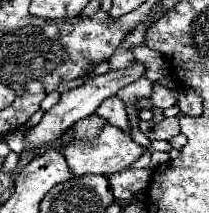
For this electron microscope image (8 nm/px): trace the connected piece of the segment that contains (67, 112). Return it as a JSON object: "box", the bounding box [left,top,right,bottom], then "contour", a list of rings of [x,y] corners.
{"box":[25,62,145,150],"contour":[[[137,62],[137,64],[133,64],[131,68],[125,68],[125,70],[121,70],[121,72],[107,72],[107,74],[103,74],[103,76],[89,78],[89,80],[83,82],[81,86],[77,86],[77,88],[73,88],[73,90],[69,90],[69,92],[63,92],[61,98],[59,98],[59,102],[57,102],[51,110],[45,112],[45,116],[41,118],[41,122],[39,122],[31,132],[27,132],[25,150],[37,150],[37,148],[45,146],[49,140],[59,138],[59,136],[61,136],[67,128],[71,128],[75,122],[83,120],[85,116],[95,114],[95,110],[99,108],[99,104],[101,104],[103,100],[107,100],[109,96],[115,96],[119,88],[135,82],[135,80],[141,78],[143,74],[145,74],[145,66],[143,66],[141,62]]]}

